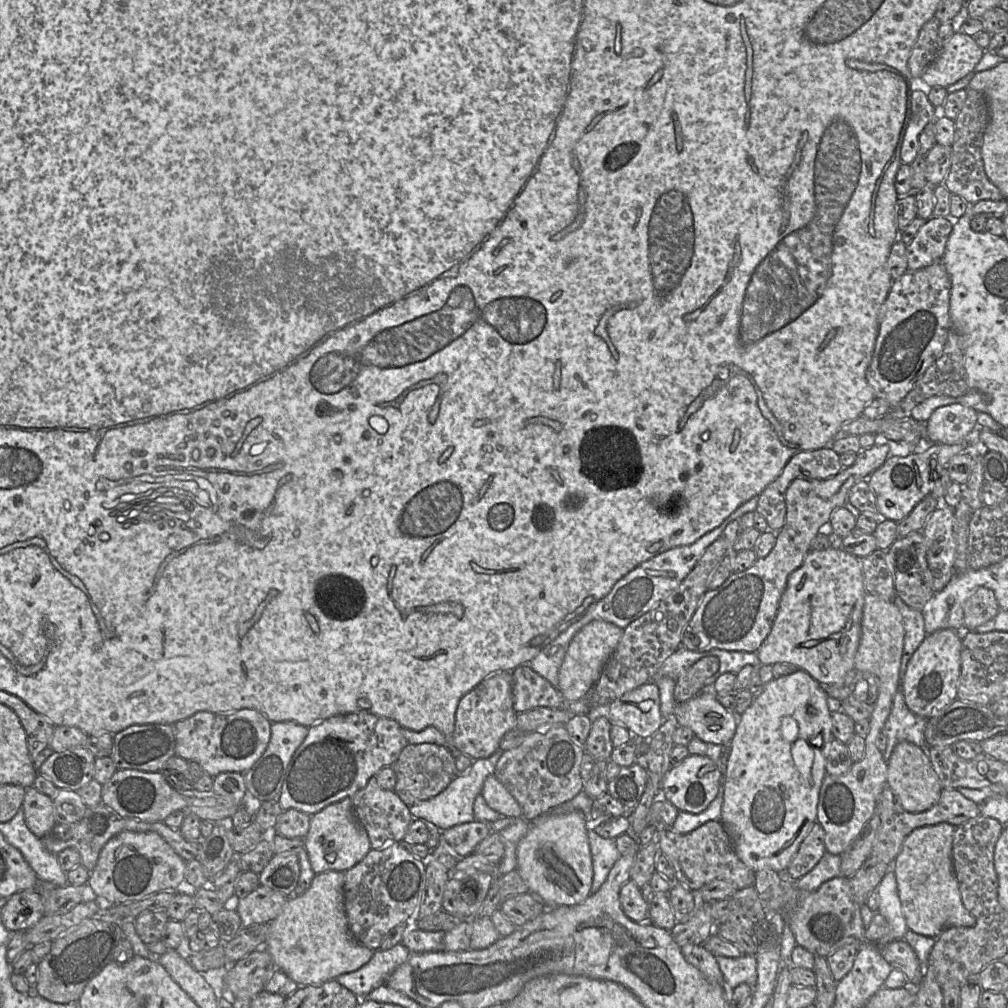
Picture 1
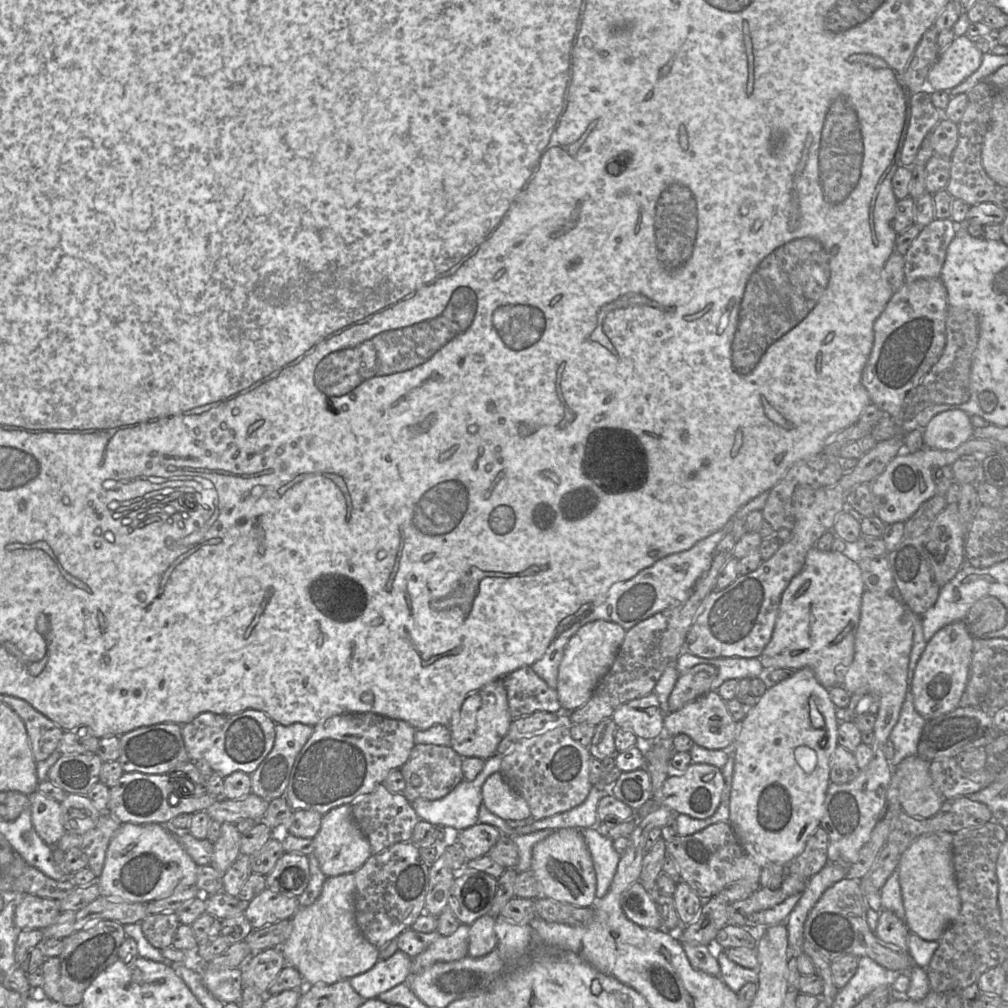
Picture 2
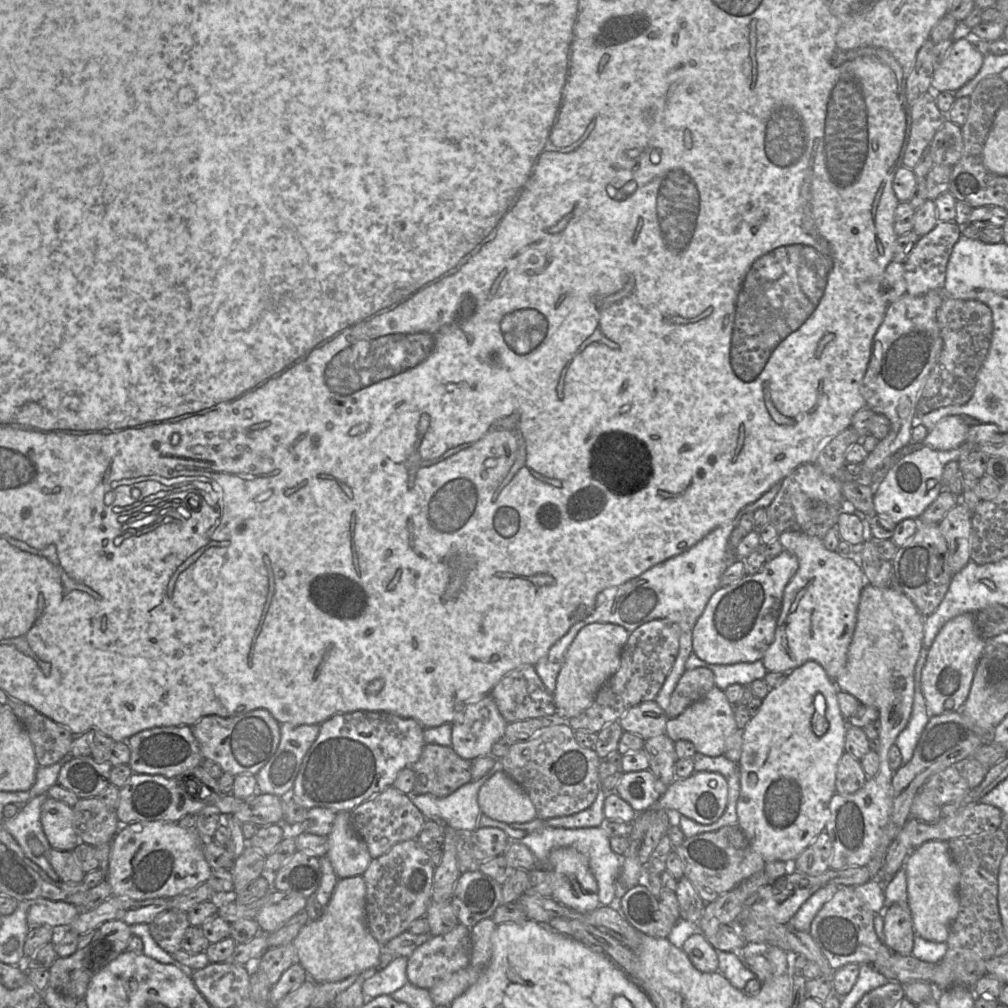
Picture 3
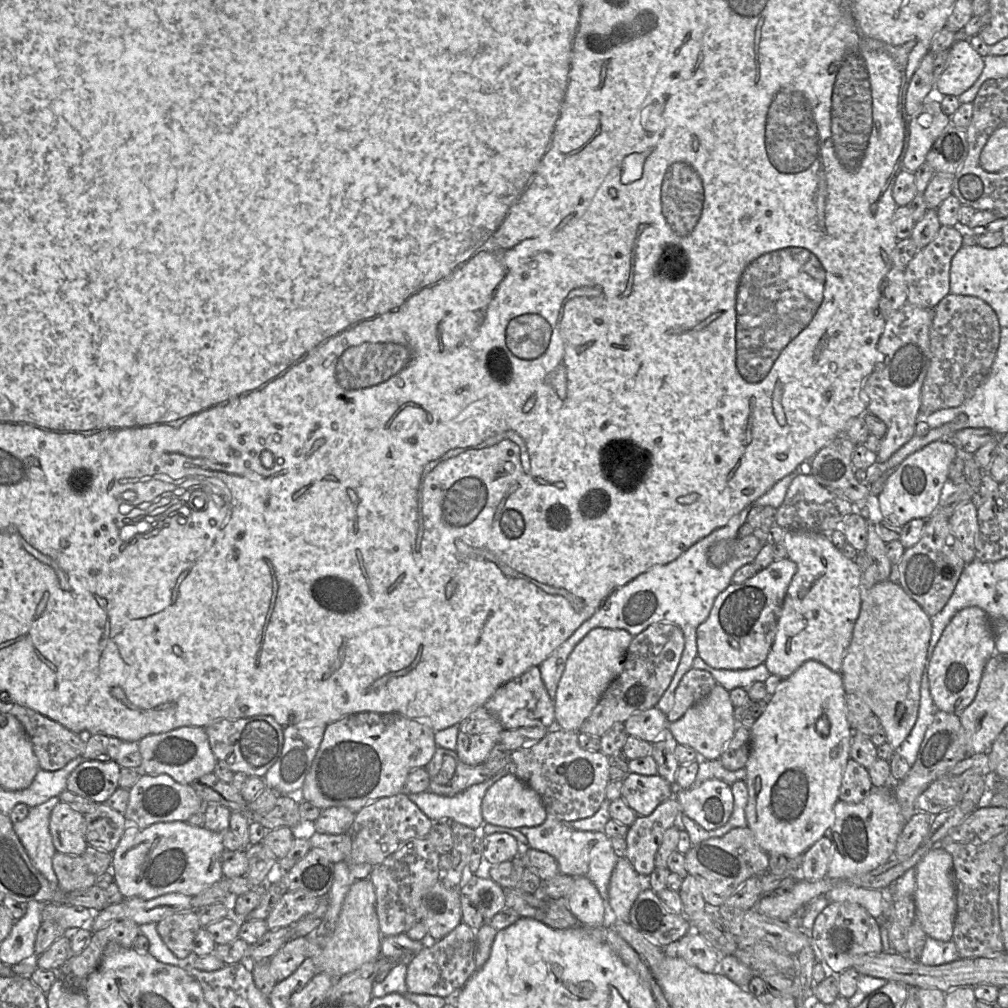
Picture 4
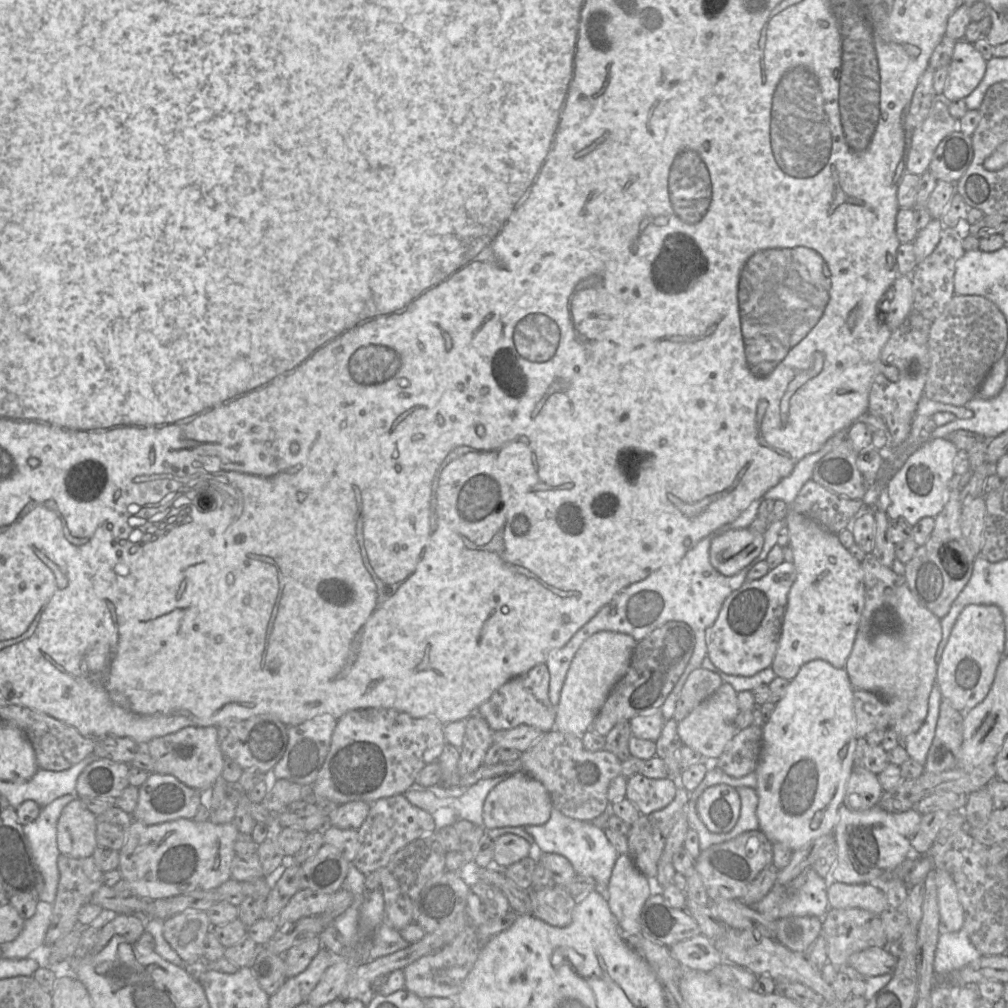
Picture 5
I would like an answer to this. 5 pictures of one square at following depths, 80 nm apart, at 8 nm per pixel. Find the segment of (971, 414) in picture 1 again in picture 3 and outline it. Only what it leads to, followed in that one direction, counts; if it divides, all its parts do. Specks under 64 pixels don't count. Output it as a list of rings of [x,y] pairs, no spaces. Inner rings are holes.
[[[948,415],[940,419],[925,437],[923,444],[936,450],[951,450],[967,441],[969,426],[960,415]]]

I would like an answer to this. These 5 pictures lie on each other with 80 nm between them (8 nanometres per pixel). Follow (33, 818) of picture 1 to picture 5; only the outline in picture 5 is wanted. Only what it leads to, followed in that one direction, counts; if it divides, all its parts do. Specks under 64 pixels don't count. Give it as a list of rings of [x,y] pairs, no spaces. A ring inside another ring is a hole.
[[[76,799],[63,808],[57,824],[57,844],[62,855],[74,859],[92,856],[98,847],[95,834],[96,815],[87,809],[81,799]]]

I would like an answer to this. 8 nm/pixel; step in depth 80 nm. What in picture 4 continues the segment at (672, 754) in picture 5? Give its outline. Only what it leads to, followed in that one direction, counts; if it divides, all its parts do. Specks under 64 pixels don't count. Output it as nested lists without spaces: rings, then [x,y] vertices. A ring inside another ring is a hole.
[[[668,727],[651,744],[651,757],[656,762],[658,775],[673,786],[680,766],[675,756],[677,744]]]

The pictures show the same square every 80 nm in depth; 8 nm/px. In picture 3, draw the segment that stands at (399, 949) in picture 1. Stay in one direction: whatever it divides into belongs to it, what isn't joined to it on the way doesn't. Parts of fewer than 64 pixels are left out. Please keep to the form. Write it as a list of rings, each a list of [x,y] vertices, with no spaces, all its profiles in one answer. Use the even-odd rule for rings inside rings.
[[[396,956],[384,969],[377,970],[363,983],[363,993],[367,999],[380,995],[391,995],[408,982],[407,958]]]

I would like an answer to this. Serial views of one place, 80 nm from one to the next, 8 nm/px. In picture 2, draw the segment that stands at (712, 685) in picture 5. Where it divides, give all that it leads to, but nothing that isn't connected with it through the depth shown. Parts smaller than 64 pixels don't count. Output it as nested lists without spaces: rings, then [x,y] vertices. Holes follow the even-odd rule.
[[[698,664],[679,675],[669,696],[669,711],[674,712],[687,703],[712,690],[717,668],[709,664]]]

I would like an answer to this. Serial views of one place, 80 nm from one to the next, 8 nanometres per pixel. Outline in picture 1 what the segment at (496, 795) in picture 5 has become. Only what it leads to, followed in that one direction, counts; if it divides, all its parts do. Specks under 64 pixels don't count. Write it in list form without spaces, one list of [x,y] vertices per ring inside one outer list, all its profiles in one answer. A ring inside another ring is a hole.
[[[494,774],[485,779],[481,794],[487,805],[501,815],[510,818],[522,817],[519,803]]]

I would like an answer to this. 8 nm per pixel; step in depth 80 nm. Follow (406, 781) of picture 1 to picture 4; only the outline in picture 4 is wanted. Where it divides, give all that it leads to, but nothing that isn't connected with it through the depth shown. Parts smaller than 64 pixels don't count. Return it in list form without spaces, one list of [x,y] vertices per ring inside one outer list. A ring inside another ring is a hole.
[[[442,747],[436,748],[434,756],[424,768],[430,777],[427,791],[447,797],[452,797],[495,774],[484,763],[465,764],[460,761],[455,751]]]

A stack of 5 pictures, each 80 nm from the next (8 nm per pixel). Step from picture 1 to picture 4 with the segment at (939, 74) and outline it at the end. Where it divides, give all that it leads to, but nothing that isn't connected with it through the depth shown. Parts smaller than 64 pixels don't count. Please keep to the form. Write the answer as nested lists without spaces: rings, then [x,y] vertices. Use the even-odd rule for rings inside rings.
[[[968,39],[955,41],[949,48],[947,67],[936,81],[935,88],[942,95],[959,96],[975,83],[983,68],[983,57],[973,49]]]

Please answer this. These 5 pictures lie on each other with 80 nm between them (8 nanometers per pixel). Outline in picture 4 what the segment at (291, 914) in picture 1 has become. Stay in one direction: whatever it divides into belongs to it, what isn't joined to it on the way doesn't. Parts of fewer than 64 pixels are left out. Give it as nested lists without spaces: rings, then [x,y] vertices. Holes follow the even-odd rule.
[[[357,879],[344,899],[334,931],[324,938],[308,939],[308,958],[313,960],[318,972],[337,979],[377,960],[382,938],[376,912],[375,888],[369,879]]]

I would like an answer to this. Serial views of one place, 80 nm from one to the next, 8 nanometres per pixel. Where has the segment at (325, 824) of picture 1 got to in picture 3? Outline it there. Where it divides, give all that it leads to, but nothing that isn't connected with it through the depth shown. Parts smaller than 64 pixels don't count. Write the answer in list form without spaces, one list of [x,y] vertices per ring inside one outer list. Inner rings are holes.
[[[340,811],[336,813],[331,832],[327,835],[329,859],[333,870],[339,879],[362,876],[372,861],[367,845],[363,838],[354,830],[349,812]]]

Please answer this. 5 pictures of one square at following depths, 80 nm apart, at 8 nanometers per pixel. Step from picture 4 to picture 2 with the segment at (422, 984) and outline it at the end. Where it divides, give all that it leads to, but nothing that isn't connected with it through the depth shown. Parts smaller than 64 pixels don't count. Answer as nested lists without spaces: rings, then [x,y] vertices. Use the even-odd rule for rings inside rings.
[[[466,924],[459,927],[450,935],[442,936],[426,950],[412,959],[411,974],[421,973],[428,967],[442,962],[453,962],[468,955],[469,928]]]

